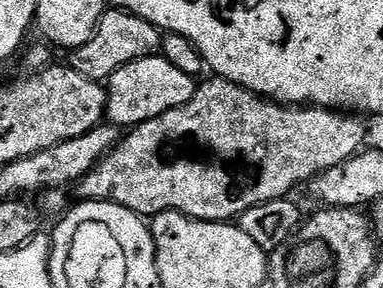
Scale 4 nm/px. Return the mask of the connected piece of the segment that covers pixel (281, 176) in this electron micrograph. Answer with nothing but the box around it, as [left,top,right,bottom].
[75,76,366,222]

